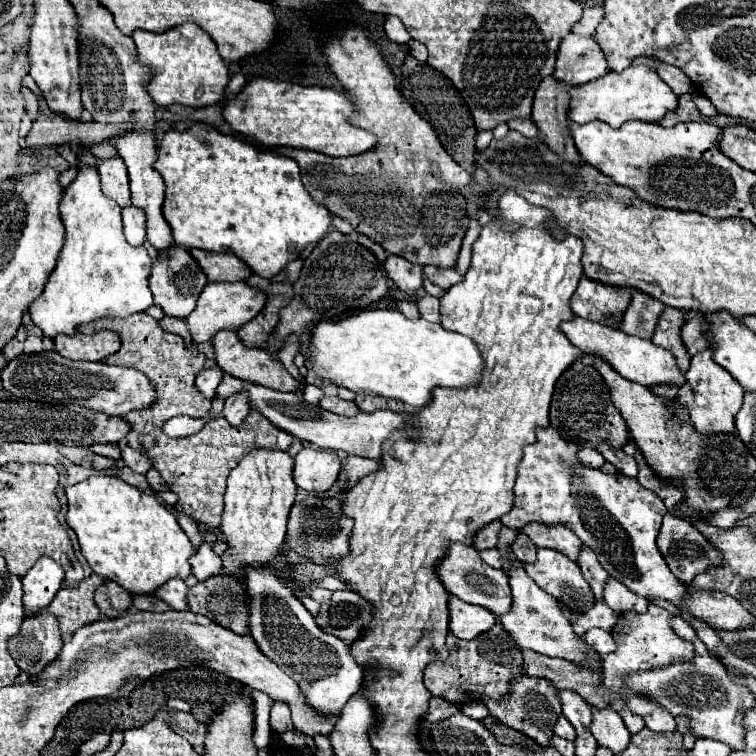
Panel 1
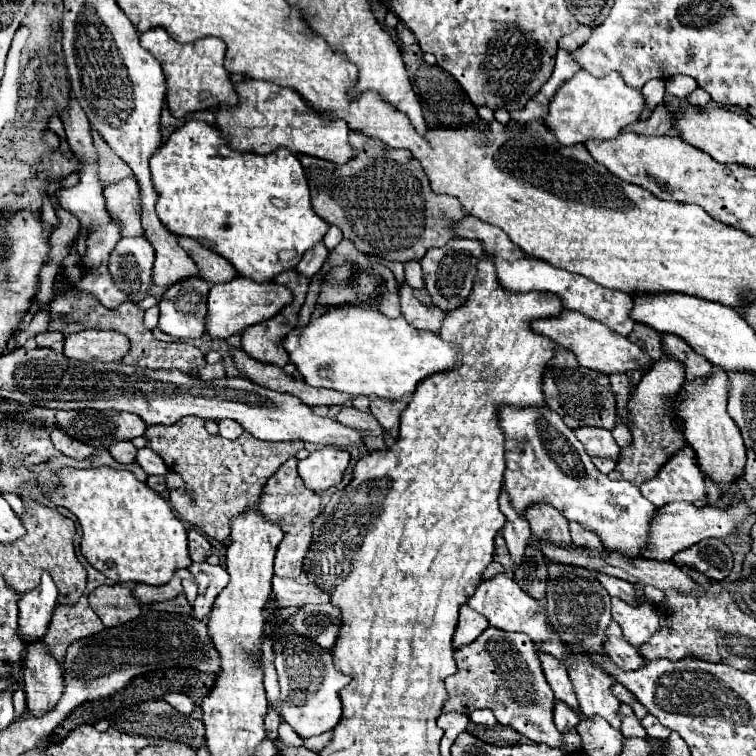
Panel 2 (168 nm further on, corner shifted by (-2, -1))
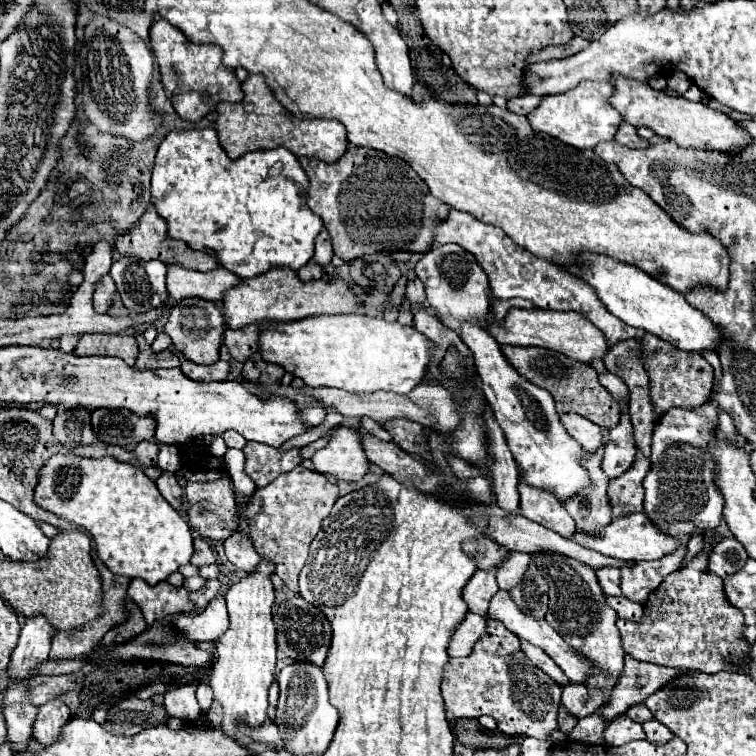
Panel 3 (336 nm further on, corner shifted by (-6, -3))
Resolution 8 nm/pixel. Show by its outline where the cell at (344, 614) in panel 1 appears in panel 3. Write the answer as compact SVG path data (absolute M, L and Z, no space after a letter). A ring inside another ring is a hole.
M290 596L274 606L274 624L276 624L276 644L278 648L296 662L310 662L322 666L326 660L326 652L330 648L332 628L330 622L322 616L322 612L306 602L302 596Z

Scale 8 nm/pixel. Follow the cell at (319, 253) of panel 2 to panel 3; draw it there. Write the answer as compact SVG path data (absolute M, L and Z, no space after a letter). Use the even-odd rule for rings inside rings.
M322 230L316 238L316 254L314 254L314 262L318 262L322 268L326 268L332 260L334 252L332 252L332 244L330 244L330 236L326 230Z

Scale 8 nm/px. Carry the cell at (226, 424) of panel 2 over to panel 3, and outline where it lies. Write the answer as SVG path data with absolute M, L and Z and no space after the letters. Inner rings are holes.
M224 432L222 438L224 438L228 448L244 448L246 446L246 438L240 436L238 432Z

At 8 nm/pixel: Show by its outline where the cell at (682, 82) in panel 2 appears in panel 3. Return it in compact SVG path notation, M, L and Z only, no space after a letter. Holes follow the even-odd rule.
M614 76L612 86L614 86L614 94L608 98L608 104L622 114L624 122L632 124L634 128L646 126L646 128L654 130L654 134L674 140L682 148L740 152L750 140L750 136L746 136L746 132L742 132L732 118L702 104L700 102L702 92L696 86L692 86L688 92L684 92L686 100L682 96L670 96L662 90L654 90L648 84L642 84L638 80L630 80L624 76Z

